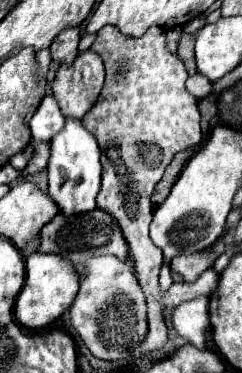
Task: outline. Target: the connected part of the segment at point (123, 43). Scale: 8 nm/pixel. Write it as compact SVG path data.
M150 27L140 39L124 37L116 31L108 39L96 39L90 49L102 57L106 67L102 93L96 105L82 117L84 127L96 135L102 153L102 191L96 201L100 209L116 217L124 237L128 239L136 279L148 305L148 335L140 347L142 353L148 353L166 343L162 305L166 305L166 309L174 309L188 299L196 299L200 295L208 297L218 285L218 273L208 269L194 283L177 282L170 291L160 293L158 271L162 251L148 237L148 225L152 221L150 195L156 183L162 179L166 167L178 151L194 147L202 139L198 101L184 87L188 79L186 67L168 51L166 31L162 27Z

